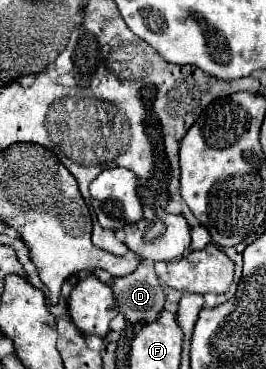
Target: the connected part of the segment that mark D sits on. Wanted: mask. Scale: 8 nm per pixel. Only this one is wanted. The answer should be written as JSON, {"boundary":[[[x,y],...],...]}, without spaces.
{"boundary":[[[142,260],[132,274],[114,278],[112,290],[122,314],[132,324],[154,322],[164,308],[164,288],[148,260]]]}

